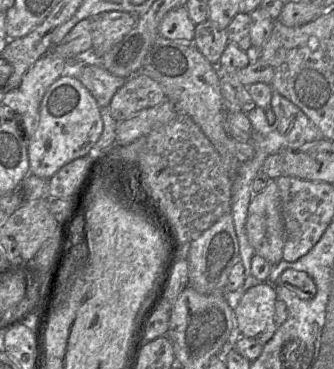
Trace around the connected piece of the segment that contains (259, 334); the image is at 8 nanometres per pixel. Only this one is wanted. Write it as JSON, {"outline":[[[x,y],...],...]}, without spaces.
{"outline":[[[255,282],[246,291],[233,297],[233,314],[241,335],[254,338],[262,344],[267,343],[278,328],[275,324],[277,300],[275,286],[269,282]]]}

